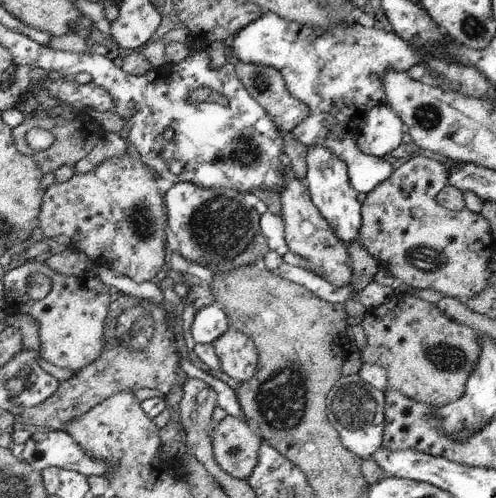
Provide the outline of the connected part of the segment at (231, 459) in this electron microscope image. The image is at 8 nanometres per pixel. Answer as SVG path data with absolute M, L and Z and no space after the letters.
M226 415L214 425L212 450L214 460L228 475L246 480L258 464L258 452L262 438L248 426L248 418Z

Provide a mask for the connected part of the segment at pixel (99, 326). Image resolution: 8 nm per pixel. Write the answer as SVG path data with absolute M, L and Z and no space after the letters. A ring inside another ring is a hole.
M43 258L26 262L6 271L3 277L4 308L7 314L27 314L39 324L39 354L48 362L67 370L82 370L102 354L102 334L107 320L110 288L100 280L96 272L84 272L78 276L58 274ZM42 272L52 280L52 287L45 298L32 300L28 295L30 274Z

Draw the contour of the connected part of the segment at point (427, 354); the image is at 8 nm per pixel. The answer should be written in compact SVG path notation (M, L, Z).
M396 293L382 306L368 308L361 320L366 346L360 350L362 364L384 368L387 382L404 396L441 407L458 400L480 356L478 333L448 318L435 303Z

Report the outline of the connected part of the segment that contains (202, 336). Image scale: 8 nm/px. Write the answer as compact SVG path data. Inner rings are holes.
M212 302L202 306L194 317L191 332L196 344L213 344L230 327L229 318L221 307Z

